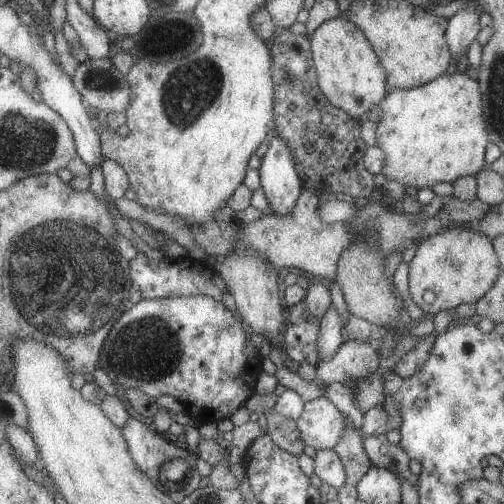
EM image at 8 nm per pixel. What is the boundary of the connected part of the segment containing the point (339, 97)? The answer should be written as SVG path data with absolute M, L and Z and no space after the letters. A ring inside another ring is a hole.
M344 13L322 22L308 37L316 81L331 106L342 110L355 121L365 118L365 112L379 104L386 95L385 73L379 64L373 47L358 26L355 26Z

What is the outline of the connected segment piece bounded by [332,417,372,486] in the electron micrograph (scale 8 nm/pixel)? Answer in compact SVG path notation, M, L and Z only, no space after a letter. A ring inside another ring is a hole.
M350 418L344 421L345 428L342 435L337 439L333 452L340 458L344 468L344 484L356 485L359 479L372 465L365 454L362 438L359 432L353 428Z

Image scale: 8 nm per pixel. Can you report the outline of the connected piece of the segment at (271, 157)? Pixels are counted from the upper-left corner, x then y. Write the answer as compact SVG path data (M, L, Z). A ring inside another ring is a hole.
M274 133L268 140L268 148L257 169L260 187L274 215L290 215L301 194L301 182L293 168L290 147Z

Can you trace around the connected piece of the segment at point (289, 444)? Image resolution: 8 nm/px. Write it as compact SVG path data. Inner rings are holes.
M269 410L266 415L266 433L269 438L285 452L298 457L302 453L303 443L296 429L296 421L278 415L274 410Z

